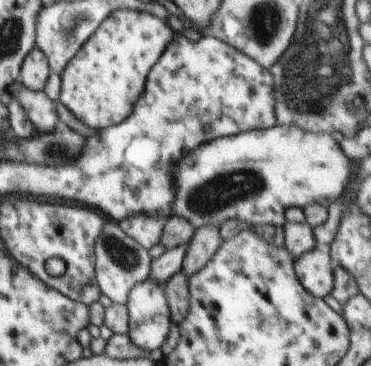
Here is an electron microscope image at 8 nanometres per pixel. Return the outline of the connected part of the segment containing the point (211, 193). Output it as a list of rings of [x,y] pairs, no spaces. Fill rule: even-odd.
[[[276,125],[267,129],[251,130],[238,133],[237,135],[227,136],[219,139],[214,139],[209,143],[205,143],[203,147],[197,147],[195,151],[183,155],[181,159],[176,163],[175,169],[173,169],[173,185],[175,185],[175,199],[173,199],[173,205],[171,207],[172,215],[184,217],[191,223],[195,229],[200,227],[207,227],[207,225],[213,225],[213,227],[220,228],[222,223],[229,221],[229,219],[238,219],[243,223],[244,227],[259,227],[259,226],[271,226],[281,227],[285,221],[285,211],[290,207],[298,207],[304,209],[305,206],[310,204],[319,203],[321,205],[331,205],[337,198],[345,191],[345,187],[349,183],[351,177],[351,171],[353,171],[353,160],[349,159],[338,142],[333,139],[331,134],[328,133],[315,133],[311,131],[305,131],[301,127],[295,125]]]

